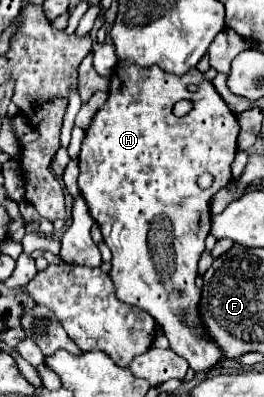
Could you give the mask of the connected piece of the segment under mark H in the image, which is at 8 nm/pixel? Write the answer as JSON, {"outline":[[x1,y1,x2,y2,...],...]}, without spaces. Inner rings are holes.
{"outline":[[122,62,110,76,108,100,94,114,82,140,78,186,90,208,90,216,100,224,104,242,112,250,110,278,114,280,116,296,126,304,150,312,170,340,170,348,196,372,206,372,224,358,206,336,206,330,202,330,198,314,200,290,194,282,198,276,196,262,204,252,204,240,210,232,210,200,232,180,230,164,236,156,238,132,240,124,234,112,216,92,214,84,204,80,204,72,198,68,178,76,166,74,156,66,142,70,140,66,126,66],[184,98,194,102,194,110,178,118,172,114,172,106],[202,172,210,172,216,178,216,188,202,190,196,184]]}

